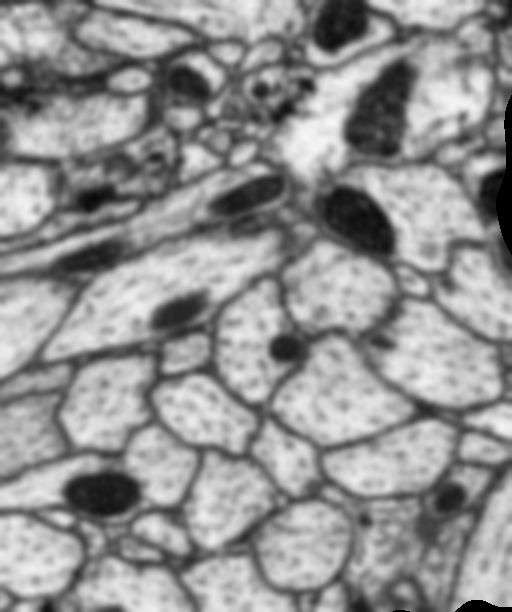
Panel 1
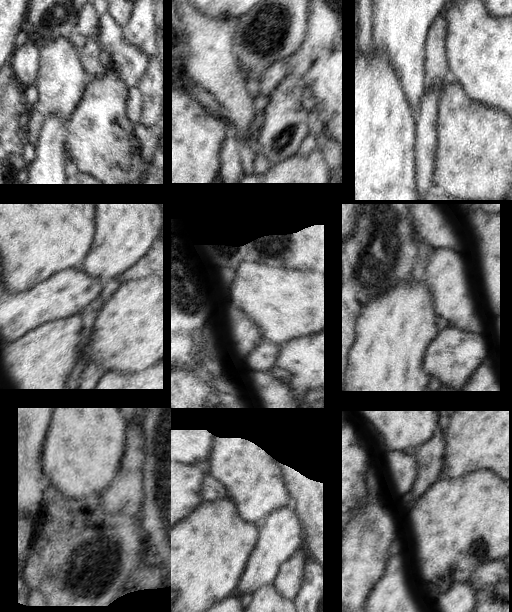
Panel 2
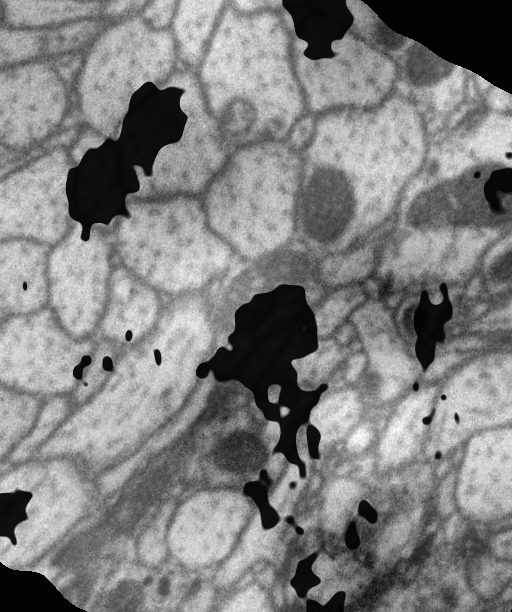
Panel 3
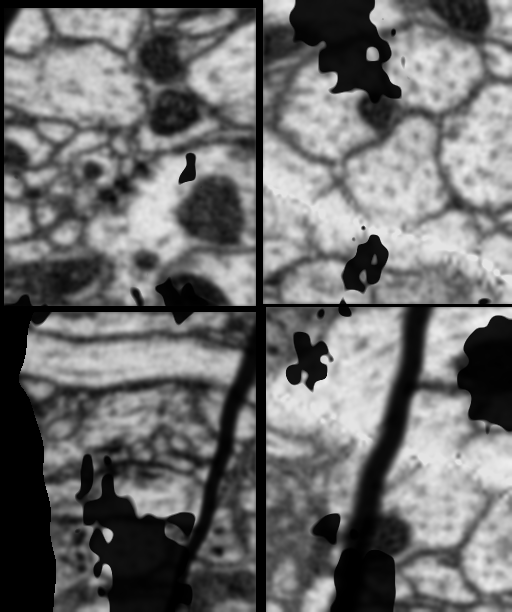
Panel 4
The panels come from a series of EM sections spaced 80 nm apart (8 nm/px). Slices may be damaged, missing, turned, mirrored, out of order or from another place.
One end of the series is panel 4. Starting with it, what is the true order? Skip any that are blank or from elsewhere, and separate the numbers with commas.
4, 1, 2, 3

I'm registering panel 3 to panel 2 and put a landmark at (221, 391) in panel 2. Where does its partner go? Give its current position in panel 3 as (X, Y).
(316, 249)

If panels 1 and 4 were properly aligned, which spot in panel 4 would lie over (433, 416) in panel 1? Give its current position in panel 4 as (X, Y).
(461, 203)

